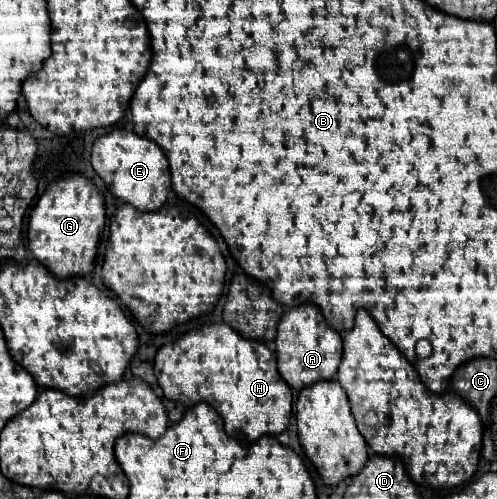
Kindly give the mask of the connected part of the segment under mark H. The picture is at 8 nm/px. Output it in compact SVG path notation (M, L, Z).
M211 323L195 333L183 335L175 345L163 345L155 355L153 371L167 399L181 403L187 409L197 403L207 403L223 417L227 435L241 445L251 445L263 435L279 435L289 427L291 389L277 371L275 353L261 341L247 341L239 337L229 325Z

